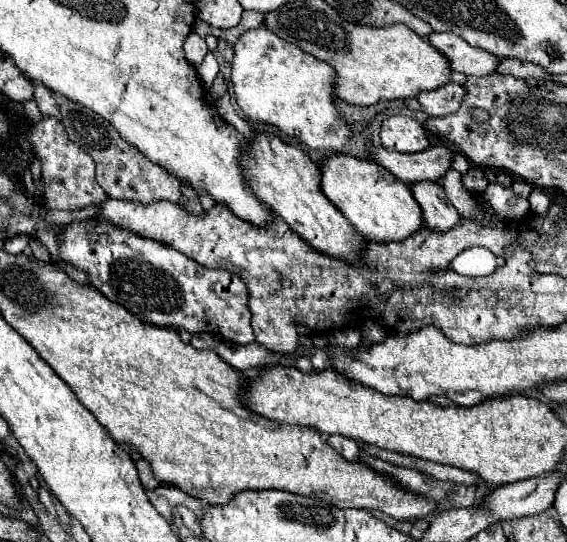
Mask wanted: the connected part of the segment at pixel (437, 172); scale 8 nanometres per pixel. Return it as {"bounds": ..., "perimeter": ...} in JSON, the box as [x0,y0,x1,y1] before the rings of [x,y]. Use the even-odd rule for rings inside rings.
{"bounds":[374,145,452,183],"perimeter":[[[444,145],[428,147],[420,153],[394,153],[384,147],[374,149],[376,163],[384,165],[394,177],[404,183],[418,183],[418,181],[440,181],[446,171],[452,167],[452,149]]]}

